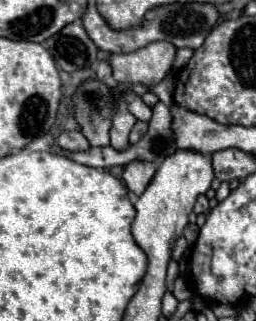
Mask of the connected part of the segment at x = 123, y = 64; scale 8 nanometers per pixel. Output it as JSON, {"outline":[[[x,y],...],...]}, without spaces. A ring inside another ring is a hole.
{"outline":[[[155,41],[133,53],[111,55],[113,79],[123,85],[155,85],[171,71],[175,53],[177,47],[173,47],[173,43]]]}

